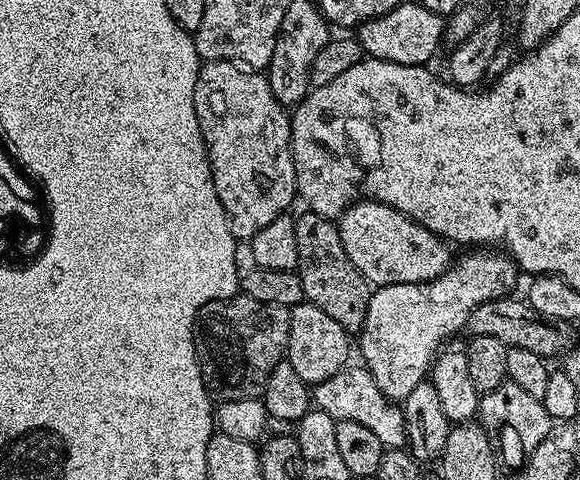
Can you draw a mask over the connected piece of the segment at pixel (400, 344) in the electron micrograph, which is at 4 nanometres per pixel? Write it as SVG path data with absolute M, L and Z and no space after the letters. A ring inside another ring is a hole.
M477 248L465 252L461 259L454 261L448 270L444 270L434 282L419 284L395 284L394 286L378 286L369 295L367 304L367 320L359 335L361 341L361 358L366 370L371 372L375 384L390 400L404 400L419 383L426 381L434 358L446 345L452 334L464 331L469 325L469 313L476 306L489 302L492 298L504 298L517 282L519 267L508 253L494 252L489 248Z

